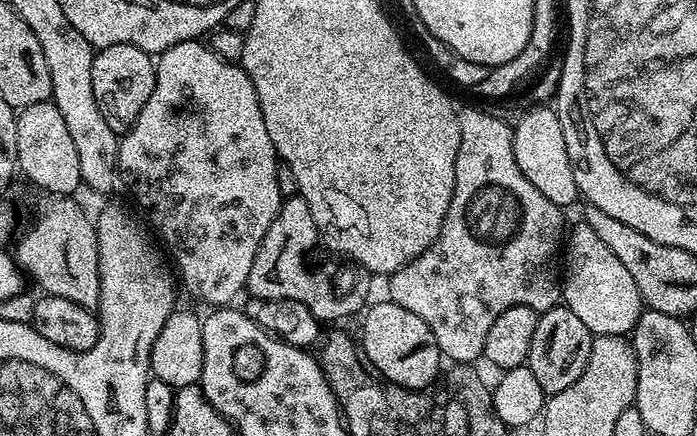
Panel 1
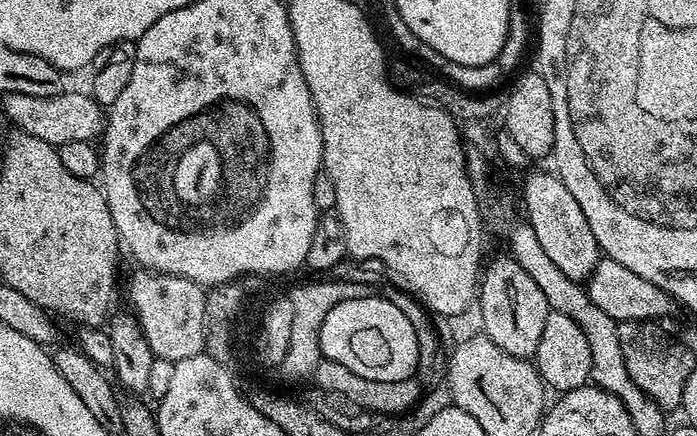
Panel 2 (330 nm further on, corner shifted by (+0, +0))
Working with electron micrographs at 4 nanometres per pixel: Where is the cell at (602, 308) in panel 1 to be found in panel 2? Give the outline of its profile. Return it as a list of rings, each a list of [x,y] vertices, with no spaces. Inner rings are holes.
[[[532,172],[525,178],[523,215],[538,237],[542,250],[546,250],[548,257],[558,265],[558,270],[571,280],[587,281],[602,258],[594,230],[590,230],[590,222],[586,222],[586,214],[582,214],[582,206],[578,206],[574,194],[566,190],[559,176],[548,172]]]

